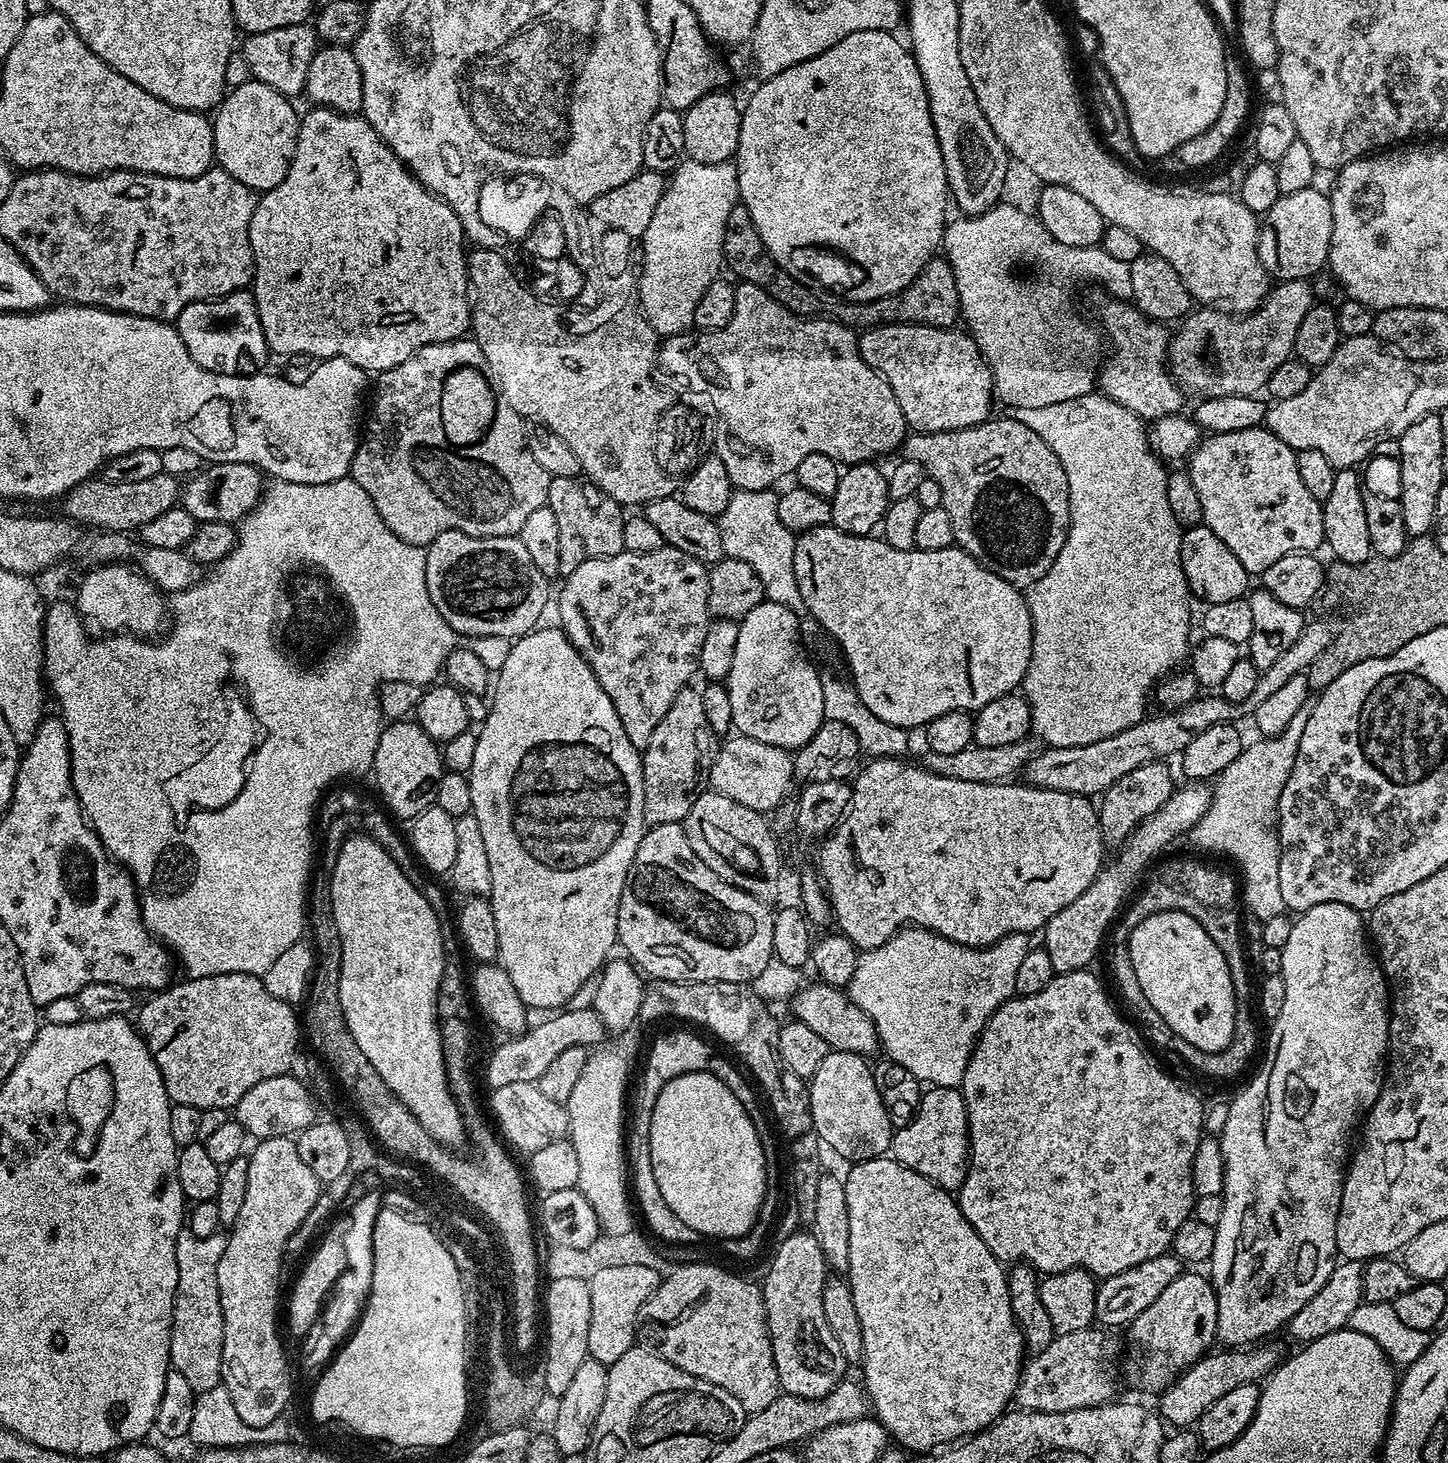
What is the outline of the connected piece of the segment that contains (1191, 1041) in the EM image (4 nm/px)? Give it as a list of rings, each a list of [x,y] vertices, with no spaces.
[[[1182,912],[1154,913],[1138,922],[1126,941],[1134,972],[1146,999],[1164,1019],[1163,1027],[1184,1039],[1183,1043],[1200,1052],[1221,1052],[1236,1033],[1236,981],[1228,969],[1228,959],[1215,945],[1214,938],[1190,916]]]

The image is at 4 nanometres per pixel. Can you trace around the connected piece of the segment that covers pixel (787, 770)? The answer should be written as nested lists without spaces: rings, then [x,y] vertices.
[[[732,734],[724,745],[715,749],[712,768],[708,772],[711,791],[726,794],[742,806],[749,806],[755,812],[769,813],[782,800],[789,784],[793,781],[793,757],[785,749],[758,742],[749,736]]]

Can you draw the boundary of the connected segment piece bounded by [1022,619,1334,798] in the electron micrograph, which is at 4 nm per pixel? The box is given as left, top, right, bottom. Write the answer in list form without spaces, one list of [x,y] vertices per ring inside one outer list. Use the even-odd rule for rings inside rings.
[[[1309,619],[1305,623],[1294,646],[1278,657],[1274,666],[1263,669],[1258,678],[1258,686],[1246,698],[1246,702],[1230,702],[1226,697],[1219,694],[1200,694],[1196,699],[1181,708],[1164,710],[1161,716],[1149,715],[1138,721],[1134,726],[1114,734],[1110,738],[1102,738],[1098,742],[1090,742],[1086,746],[1070,746],[1069,748],[1045,747],[1044,753],[1033,755],[1032,759],[1022,769],[1022,780],[1025,784],[1031,784],[1034,788],[1046,790],[1058,790],[1066,794],[1078,794],[1096,798],[1103,794],[1107,788],[1114,786],[1130,770],[1138,770],[1143,764],[1154,764],[1167,761],[1167,756],[1179,757],[1202,734],[1202,730],[1210,730],[1215,724],[1231,724],[1240,722],[1243,716],[1255,717],[1258,706],[1266,702],[1285,682],[1290,678],[1303,676],[1308,667],[1330,646],[1334,635],[1333,625],[1328,625],[1324,620]]]

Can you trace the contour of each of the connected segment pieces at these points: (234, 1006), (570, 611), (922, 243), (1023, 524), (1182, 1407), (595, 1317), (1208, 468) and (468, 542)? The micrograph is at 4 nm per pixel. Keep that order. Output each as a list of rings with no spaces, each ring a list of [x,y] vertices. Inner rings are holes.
[[[241,972],[194,976],[184,978],[181,984],[173,982],[168,987],[161,988],[155,994],[149,996],[152,997],[140,1008],[138,1031],[144,1037],[144,1045],[150,1050],[152,1061],[158,1066],[158,1070],[162,1074],[162,1082],[166,1086],[166,1094],[173,1104],[194,1106],[201,1110],[212,1107],[232,1110],[235,1109],[238,1098],[242,1098],[242,1094],[246,1094],[246,1090],[250,1090],[250,1086],[258,1086],[258,1082],[262,1082],[266,1078],[287,1076],[293,1071],[292,1063],[296,1060],[296,1047],[300,1044],[300,1036],[302,1040],[302,1024],[298,1019],[297,1009],[291,1004],[282,1002],[282,998],[274,998],[274,994],[270,994],[270,990],[266,990],[261,977],[254,974],[242,974]]]
[[[665,546],[658,550],[650,550],[650,554],[622,551],[610,558],[590,558],[590,562],[582,562],[582,566],[574,570],[574,574],[563,577],[564,585],[560,588],[559,627],[563,628],[568,641],[582,653],[584,661],[594,670],[602,690],[606,690],[610,702],[614,702],[614,710],[618,710],[618,718],[622,722],[622,730],[626,730],[626,738],[630,738],[635,748],[642,750],[648,744],[650,737],[654,735],[654,729],[658,727],[658,722],[666,718],[666,710],[670,710],[674,701],[681,699],[683,692],[680,691],[691,682],[692,675],[697,675],[702,642],[706,638],[706,630],[710,623],[707,604],[708,574],[709,569],[702,562],[698,562],[698,558],[690,558],[690,554],[682,554],[682,550]]]
[[[862,30],[858,34],[850,34],[842,38],[842,42],[830,46],[830,50],[822,50],[822,54],[806,58],[806,62],[790,66],[790,70],[782,70],[782,74],[761,79],[740,114],[738,150],[734,157],[740,203],[746,206],[746,210],[750,210],[750,218],[754,218],[754,226],[758,226],[765,253],[772,256],[776,264],[784,264],[784,248],[797,248],[800,252],[821,252],[824,256],[816,260],[817,278],[824,280],[830,291],[837,292],[840,298],[848,302],[881,300],[883,296],[895,297],[896,293],[910,286],[910,282],[933,259],[935,252],[932,251],[941,247],[946,221],[949,219],[950,193],[946,166],[942,162],[942,150],[934,130],[926,86],[922,82],[915,56],[906,47],[905,41],[903,44],[898,37],[882,30]]]
[[[989,418],[969,428],[953,432],[918,432],[907,439],[908,452],[912,452],[914,462],[920,463],[925,477],[938,482],[938,490],[942,490],[942,507],[950,514],[950,523],[954,526],[955,547],[1021,590],[1031,588],[1050,566],[1054,566],[1054,558],[1058,558],[1058,550],[1062,550],[1070,526],[1066,470],[1062,470],[1058,454],[1054,454],[1030,426],[1022,426],[1022,422],[1011,418]]]
[[[1264,1342],[1259,1346],[1248,1346],[1243,1350],[1213,1351],[1211,1354],[1201,1356],[1195,1364],[1184,1369],[1175,1380],[1167,1385],[1168,1389],[1160,1396],[1159,1415],[1169,1425],[1176,1424],[1172,1426],[1180,1430],[1187,1429],[1200,1421],[1202,1414],[1206,1414],[1206,1410],[1210,1410],[1210,1406],[1218,1402],[1222,1394],[1230,1394],[1234,1386],[1255,1384],[1271,1376],[1280,1367],[1282,1355],[1280,1356],[1278,1345],[1268,1343],[1272,1342]]]
[[[613,1266],[593,1273],[590,1288],[590,1326],[588,1355],[591,1359],[611,1366],[637,1343],[636,1319],[638,1310],[654,1294],[660,1284],[661,1273],[647,1266]]]
[[[1261,426],[1205,435],[1192,449],[1187,461],[1186,470],[1202,501],[1204,523],[1226,542],[1226,546],[1230,546],[1230,550],[1234,550],[1234,558],[1246,566],[1249,574],[1261,574],[1274,562],[1292,553],[1315,553],[1316,547],[1324,544],[1324,509],[1321,501],[1316,500],[1302,483],[1296,454],[1296,449],[1282,442],[1278,434]]]
[[[465,532],[438,534],[426,548],[426,590],[436,612],[446,618],[453,633],[469,638],[478,636],[506,636],[519,638],[528,635],[541,623],[540,615],[548,604],[549,577],[534,566],[519,535],[471,536]]]

